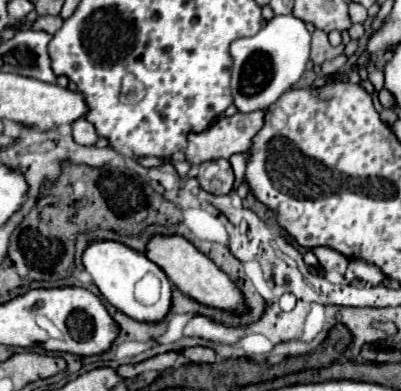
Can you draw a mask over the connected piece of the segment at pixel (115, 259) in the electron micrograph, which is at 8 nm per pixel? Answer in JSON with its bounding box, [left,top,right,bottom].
[82,240,170,322]

